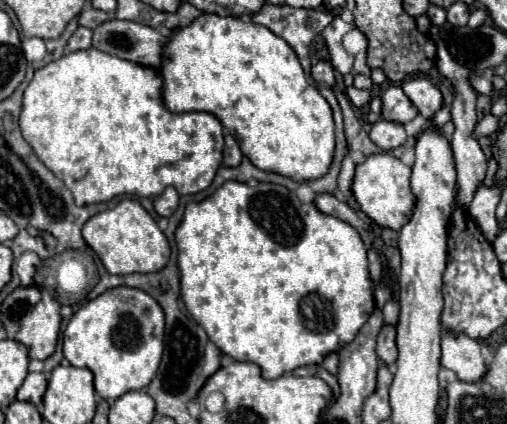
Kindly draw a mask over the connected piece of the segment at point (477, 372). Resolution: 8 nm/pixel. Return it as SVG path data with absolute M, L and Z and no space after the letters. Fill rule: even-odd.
M446 330L442 332L442 366L456 372L456 376L468 384L480 382L484 372L488 372L480 344L464 334Z

